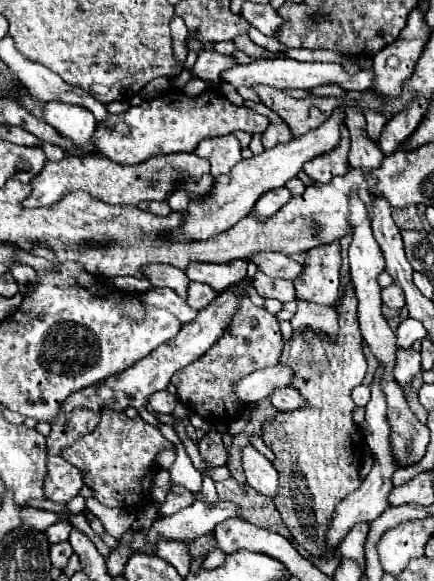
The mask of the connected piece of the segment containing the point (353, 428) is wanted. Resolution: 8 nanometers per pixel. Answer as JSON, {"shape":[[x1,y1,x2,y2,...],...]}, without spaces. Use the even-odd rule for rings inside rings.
{"shape":[[347,283,343,291,343,297,335,305,339,315,337,335,331,337,325,331,303,327,285,341,279,365,293,369,291,387,299,391,305,405,295,411,281,411,275,417,267,417,261,433,265,445,275,455,273,467,279,473,279,491,273,503,295,541,313,557,329,557,325,533,331,523,331,513,337,501,343,501,353,493,353,489,357,489,357,485,361,485,359,469,365,453,363,433,351,419,355,409,351,389,361,385,367,363,363,355,363,337,357,325,357,297,353,285],[313,337,321,337,323,341,329,359,325,369,311,361,309,341]]}

